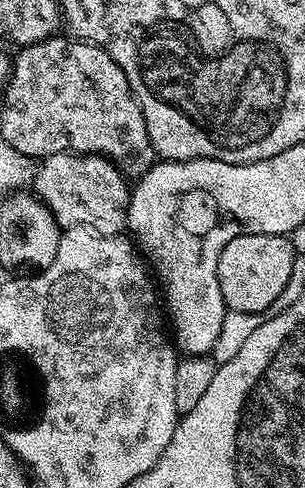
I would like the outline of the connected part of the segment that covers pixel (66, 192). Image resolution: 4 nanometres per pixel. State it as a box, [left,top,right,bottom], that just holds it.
[33,154,129,236]

